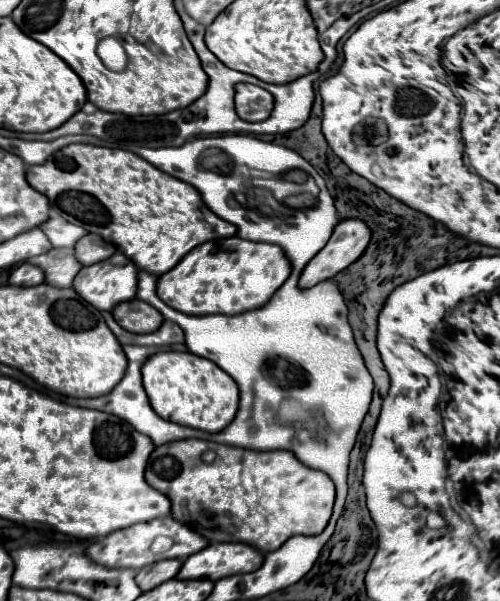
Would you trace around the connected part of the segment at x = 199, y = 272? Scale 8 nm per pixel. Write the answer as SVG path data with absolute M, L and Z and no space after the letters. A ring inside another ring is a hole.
M232 236L210 240L190 250L170 272L158 278L156 294L170 308L184 314L240 314L264 306L288 276L290 262L280 246Z

